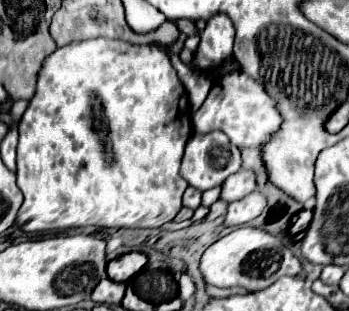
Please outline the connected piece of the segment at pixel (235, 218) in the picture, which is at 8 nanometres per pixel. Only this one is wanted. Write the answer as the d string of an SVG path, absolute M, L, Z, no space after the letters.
M252 191L244 199L228 205L224 225L246 225L246 223L250 223L252 219L256 219L262 213L264 205L266 205L266 197L262 193L258 193L258 191Z

